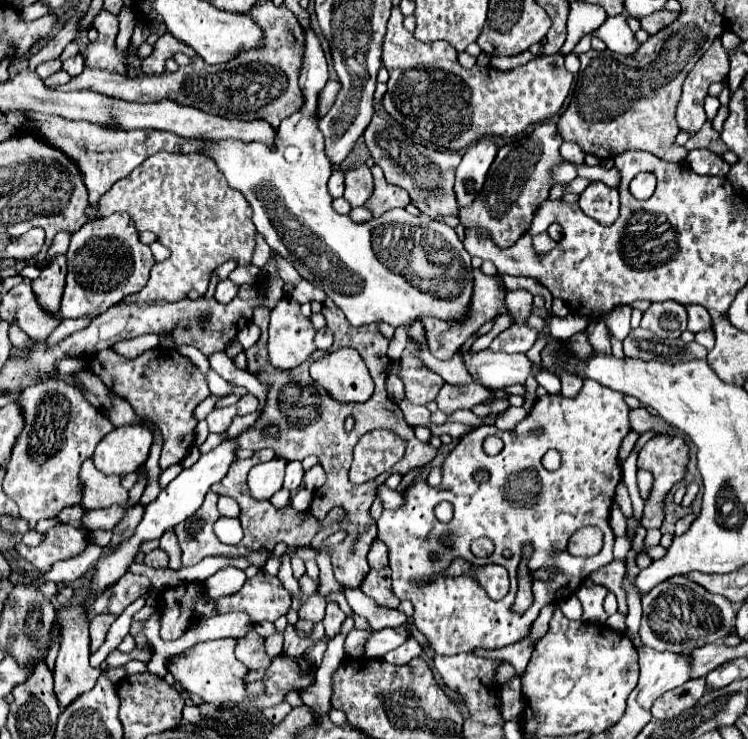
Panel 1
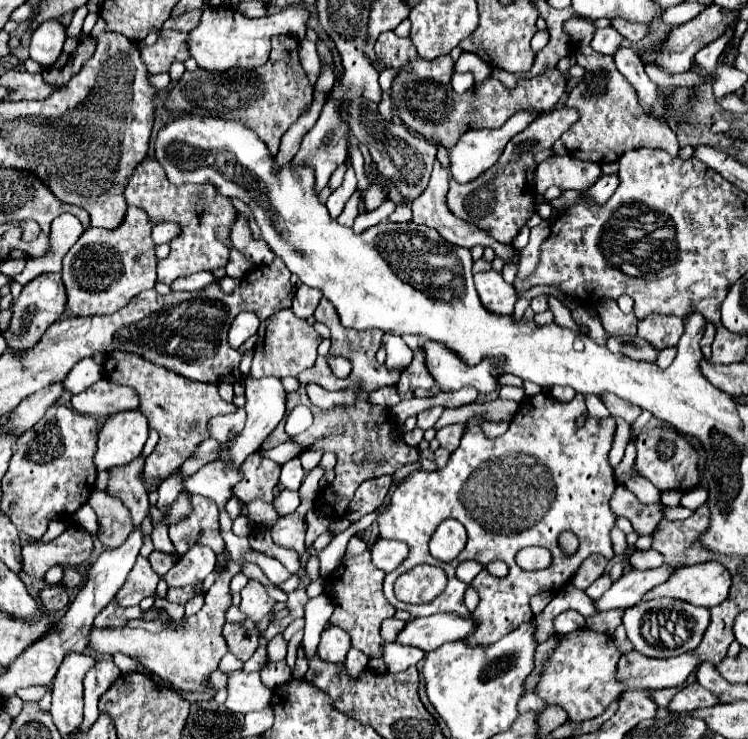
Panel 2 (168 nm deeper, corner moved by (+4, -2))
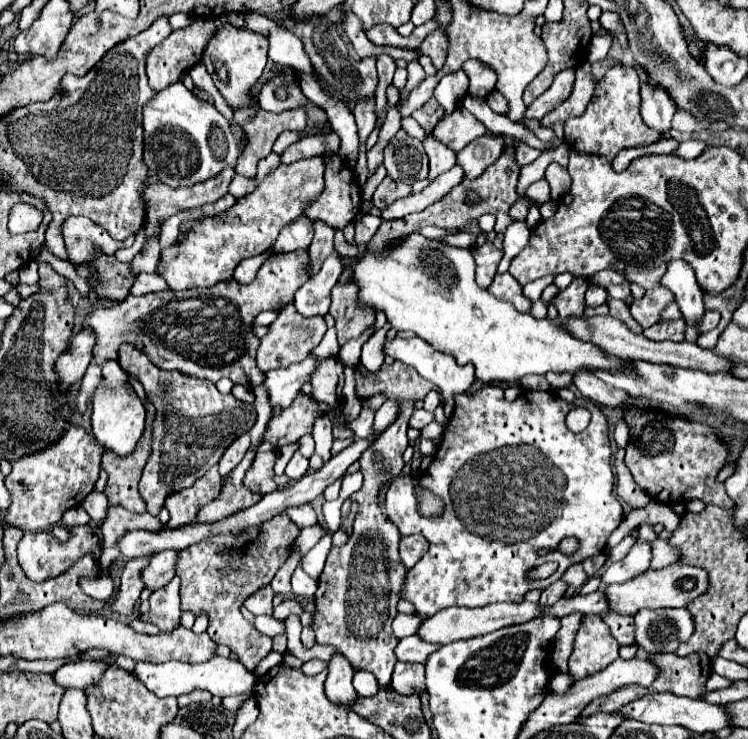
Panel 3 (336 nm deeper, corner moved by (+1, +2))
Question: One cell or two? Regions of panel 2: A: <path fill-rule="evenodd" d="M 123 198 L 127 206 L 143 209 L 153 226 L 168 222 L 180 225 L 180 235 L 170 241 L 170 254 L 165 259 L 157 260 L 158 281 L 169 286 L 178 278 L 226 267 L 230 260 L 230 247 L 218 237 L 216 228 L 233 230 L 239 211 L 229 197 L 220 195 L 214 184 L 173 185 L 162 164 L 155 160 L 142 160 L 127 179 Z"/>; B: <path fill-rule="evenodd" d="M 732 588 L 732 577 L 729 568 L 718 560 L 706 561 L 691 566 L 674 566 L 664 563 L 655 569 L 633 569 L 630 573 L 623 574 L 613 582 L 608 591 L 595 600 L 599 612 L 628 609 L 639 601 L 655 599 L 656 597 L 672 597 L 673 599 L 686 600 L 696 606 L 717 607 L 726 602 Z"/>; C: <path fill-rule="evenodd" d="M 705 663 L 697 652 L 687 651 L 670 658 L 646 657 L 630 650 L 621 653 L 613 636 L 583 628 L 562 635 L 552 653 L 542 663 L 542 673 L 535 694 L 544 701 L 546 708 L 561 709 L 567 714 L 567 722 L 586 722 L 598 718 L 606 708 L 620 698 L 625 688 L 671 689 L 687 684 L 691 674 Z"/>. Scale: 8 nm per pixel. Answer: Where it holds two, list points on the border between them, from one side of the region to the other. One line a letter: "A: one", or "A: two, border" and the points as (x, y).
A: one
B: two, border (680, 567), (664, 582), (654, 586), (643, 599)
C: two, border (622, 653), (617, 663), (617, 668), (620, 680), (625, 687)

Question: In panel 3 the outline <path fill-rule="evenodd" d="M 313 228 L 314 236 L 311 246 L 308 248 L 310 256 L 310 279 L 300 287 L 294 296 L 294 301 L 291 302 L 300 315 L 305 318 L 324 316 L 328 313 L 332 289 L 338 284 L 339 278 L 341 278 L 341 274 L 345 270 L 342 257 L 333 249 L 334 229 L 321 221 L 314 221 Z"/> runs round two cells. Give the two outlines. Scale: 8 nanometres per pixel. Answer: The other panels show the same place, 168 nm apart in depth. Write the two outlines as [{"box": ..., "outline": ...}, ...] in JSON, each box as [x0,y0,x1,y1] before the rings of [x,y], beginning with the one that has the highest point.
[{"box":[308,221,335,276],"outline":[[[321,221],[313,222],[314,236],[311,246],[308,248],[310,256],[310,276],[318,273],[321,264],[331,253],[334,253],[334,236],[335,231],[332,227],[325,225]]]},{"box":[291,253,345,318],"outline":[[[331,253],[321,264],[318,273],[300,287],[291,302],[295,309],[305,318],[324,316],[328,313],[331,303],[332,289],[345,270],[342,257]]]}]

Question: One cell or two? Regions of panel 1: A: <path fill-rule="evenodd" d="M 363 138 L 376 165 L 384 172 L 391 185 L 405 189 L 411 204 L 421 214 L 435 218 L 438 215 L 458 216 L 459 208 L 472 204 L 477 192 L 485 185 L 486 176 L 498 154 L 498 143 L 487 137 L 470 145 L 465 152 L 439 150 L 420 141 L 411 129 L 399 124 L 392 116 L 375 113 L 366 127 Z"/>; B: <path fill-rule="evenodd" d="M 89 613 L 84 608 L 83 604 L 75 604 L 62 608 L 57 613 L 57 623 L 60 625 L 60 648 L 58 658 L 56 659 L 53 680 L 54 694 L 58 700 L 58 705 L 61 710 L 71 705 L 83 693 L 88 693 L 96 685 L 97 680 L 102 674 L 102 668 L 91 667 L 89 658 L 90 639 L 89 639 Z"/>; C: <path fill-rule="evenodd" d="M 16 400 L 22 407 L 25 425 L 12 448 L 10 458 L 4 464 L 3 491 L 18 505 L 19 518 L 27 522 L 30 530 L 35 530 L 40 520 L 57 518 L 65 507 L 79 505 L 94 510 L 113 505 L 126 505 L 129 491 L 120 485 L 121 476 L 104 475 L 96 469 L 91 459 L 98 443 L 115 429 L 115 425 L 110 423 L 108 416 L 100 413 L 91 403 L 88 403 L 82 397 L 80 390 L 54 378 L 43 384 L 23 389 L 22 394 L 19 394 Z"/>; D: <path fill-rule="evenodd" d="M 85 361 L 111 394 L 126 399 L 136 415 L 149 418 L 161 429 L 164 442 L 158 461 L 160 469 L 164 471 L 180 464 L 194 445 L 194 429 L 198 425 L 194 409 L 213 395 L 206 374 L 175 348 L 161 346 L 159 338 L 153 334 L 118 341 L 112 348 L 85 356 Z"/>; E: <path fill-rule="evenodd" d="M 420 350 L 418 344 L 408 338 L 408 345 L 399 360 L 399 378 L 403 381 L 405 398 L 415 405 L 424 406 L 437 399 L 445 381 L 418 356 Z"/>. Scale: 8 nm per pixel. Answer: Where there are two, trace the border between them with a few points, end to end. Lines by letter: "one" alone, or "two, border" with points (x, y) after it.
A: two, border (462, 153), (454, 171), (453, 184), (454, 196), (459, 207)
B: one
C: two, border (90, 458), (88, 457), (78, 469), (78, 478), (82, 484), (82, 505)
D: two, border (159, 345), (151, 347), (135, 357), (126, 357), (110, 348)
E: one

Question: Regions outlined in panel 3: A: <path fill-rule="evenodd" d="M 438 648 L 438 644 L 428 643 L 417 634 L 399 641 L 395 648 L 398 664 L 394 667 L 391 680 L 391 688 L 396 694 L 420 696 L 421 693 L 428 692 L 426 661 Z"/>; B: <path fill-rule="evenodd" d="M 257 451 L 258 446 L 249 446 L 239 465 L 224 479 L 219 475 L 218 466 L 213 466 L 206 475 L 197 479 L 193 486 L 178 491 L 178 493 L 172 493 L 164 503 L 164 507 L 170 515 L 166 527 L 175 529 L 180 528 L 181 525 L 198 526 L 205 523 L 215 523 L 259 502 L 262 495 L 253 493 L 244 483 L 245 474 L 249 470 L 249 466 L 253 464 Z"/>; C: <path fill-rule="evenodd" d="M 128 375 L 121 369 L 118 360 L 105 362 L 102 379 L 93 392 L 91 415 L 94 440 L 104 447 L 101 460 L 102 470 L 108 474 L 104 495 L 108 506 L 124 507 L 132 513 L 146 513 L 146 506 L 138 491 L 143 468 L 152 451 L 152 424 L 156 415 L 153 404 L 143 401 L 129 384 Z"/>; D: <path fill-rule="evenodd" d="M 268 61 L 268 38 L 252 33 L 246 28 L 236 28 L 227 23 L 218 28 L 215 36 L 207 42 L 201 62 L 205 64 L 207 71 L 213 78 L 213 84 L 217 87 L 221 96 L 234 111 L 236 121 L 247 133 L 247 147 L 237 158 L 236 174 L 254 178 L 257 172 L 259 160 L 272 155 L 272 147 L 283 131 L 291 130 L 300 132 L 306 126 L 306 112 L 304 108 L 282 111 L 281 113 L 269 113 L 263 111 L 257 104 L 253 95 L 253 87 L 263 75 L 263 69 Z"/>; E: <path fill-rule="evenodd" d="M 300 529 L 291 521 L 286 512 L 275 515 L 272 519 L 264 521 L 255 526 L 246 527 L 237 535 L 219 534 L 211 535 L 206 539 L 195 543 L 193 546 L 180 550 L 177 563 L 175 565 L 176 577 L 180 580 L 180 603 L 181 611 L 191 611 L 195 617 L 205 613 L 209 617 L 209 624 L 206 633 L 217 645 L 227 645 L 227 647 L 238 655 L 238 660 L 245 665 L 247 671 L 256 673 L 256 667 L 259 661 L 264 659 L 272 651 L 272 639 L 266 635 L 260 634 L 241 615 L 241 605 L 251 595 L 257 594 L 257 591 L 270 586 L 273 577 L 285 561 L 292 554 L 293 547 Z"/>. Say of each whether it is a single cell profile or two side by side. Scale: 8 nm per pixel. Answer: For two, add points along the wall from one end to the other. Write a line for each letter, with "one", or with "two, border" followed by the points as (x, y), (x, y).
A: two, border (398, 662), (408, 661), (425, 664)
B: two, border (223, 479), (217, 496), (206, 503), (196, 513), (195, 517), (186, 524)
C: two, border (143, 402), (144, 426), (132, 450), (122, 455), (108, 447), (104, 448)
D: two, border (259, 107), (256, 111), (253, 108), (245, 107), (234, 112)
E: one

